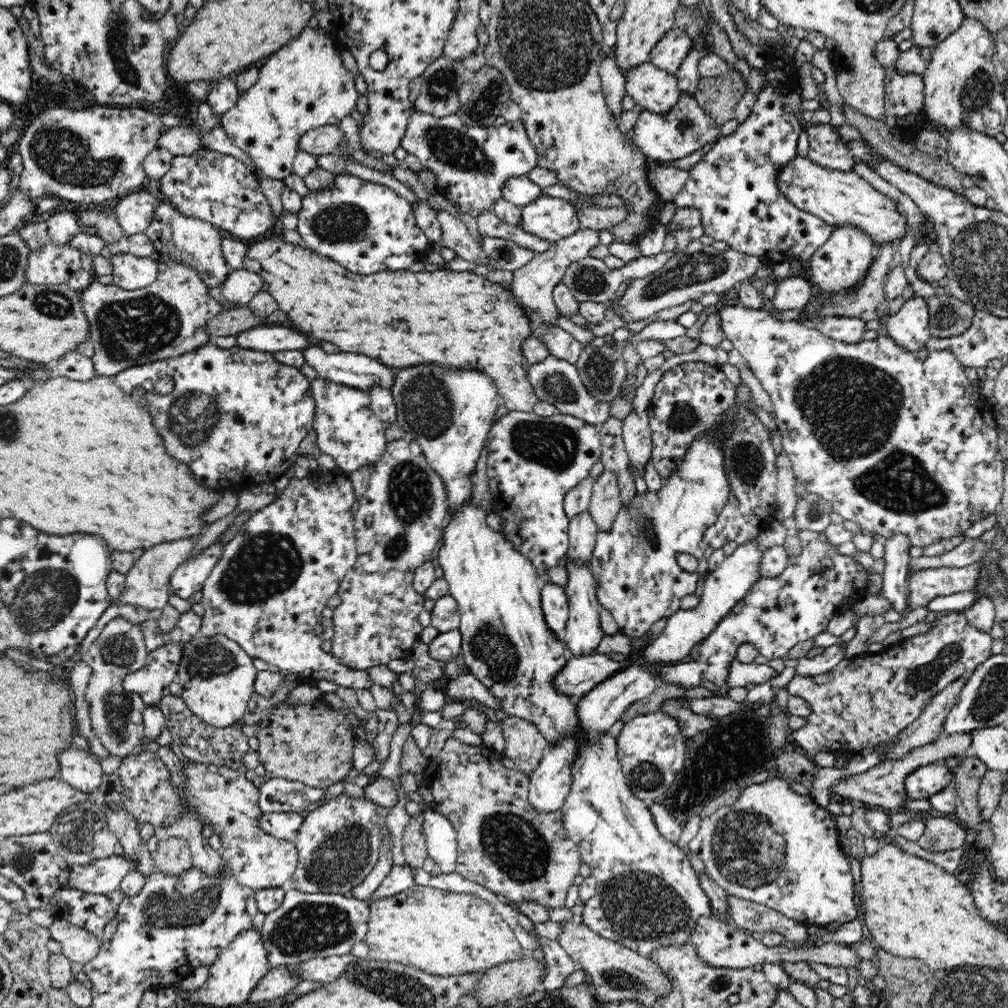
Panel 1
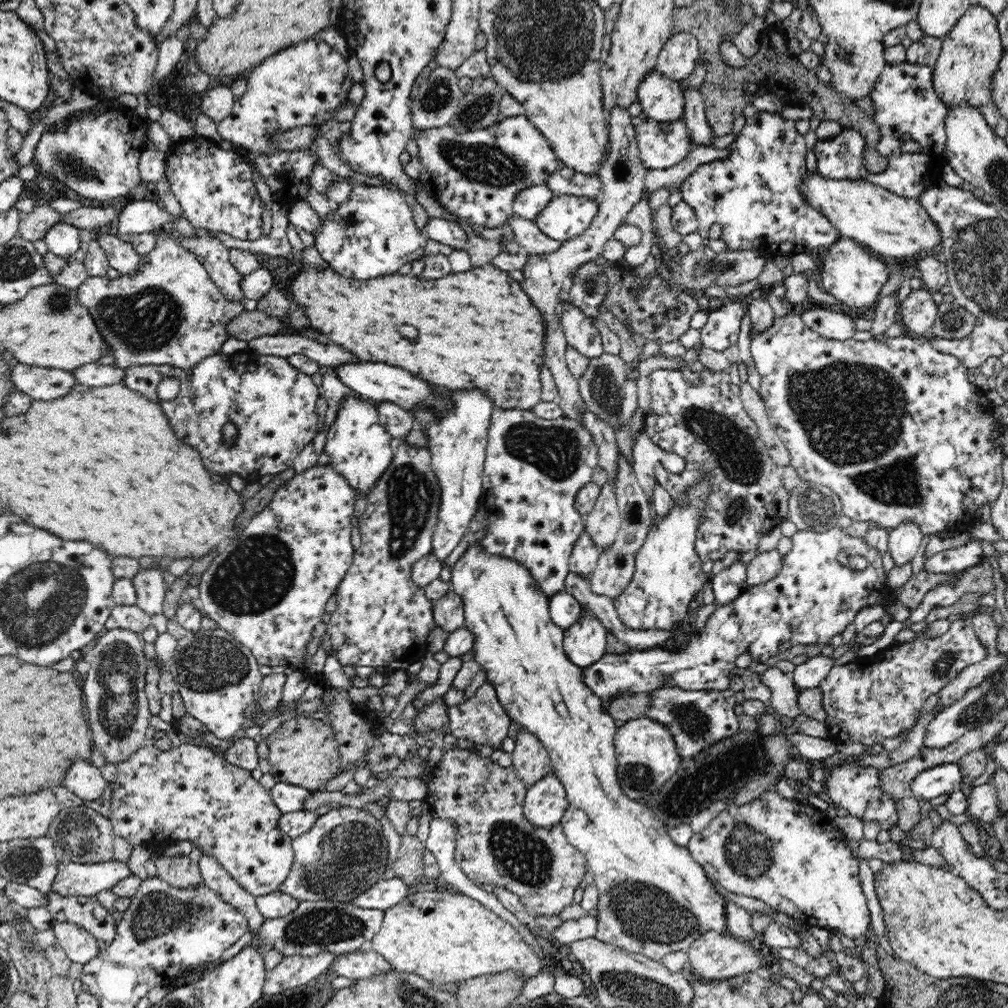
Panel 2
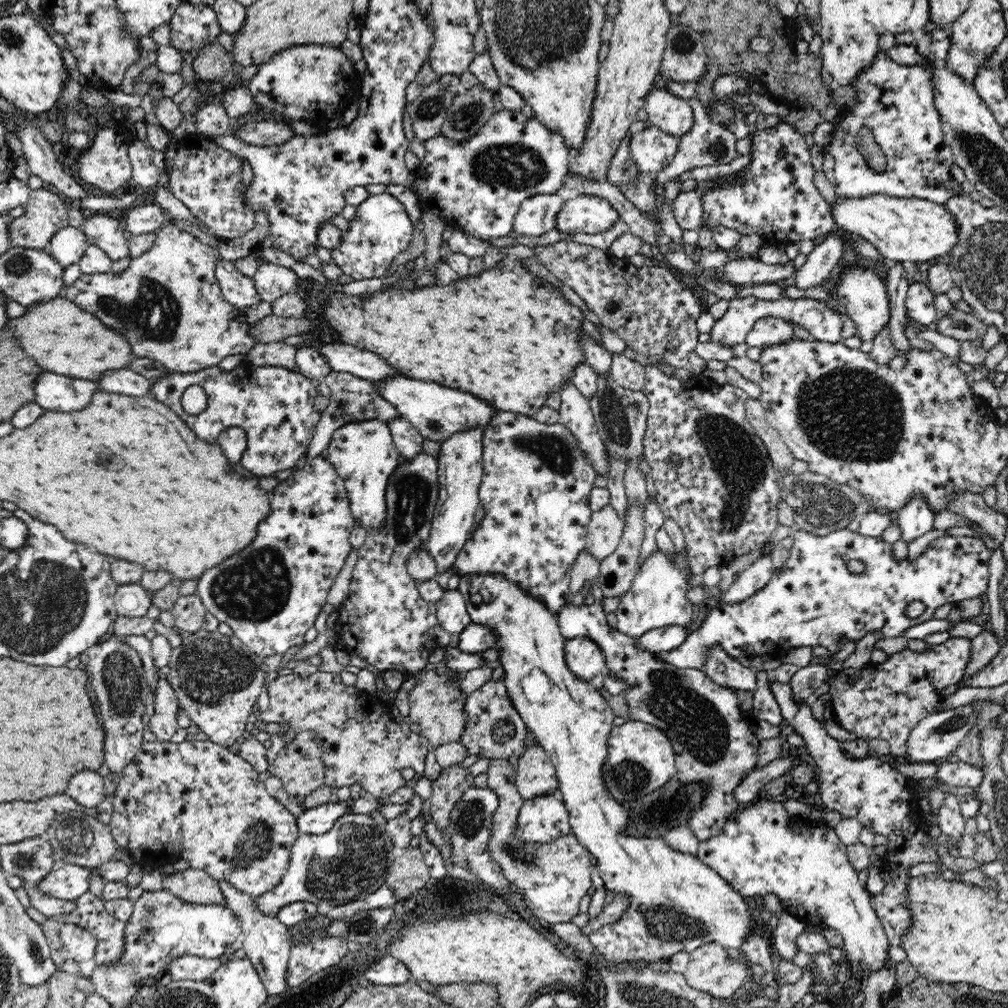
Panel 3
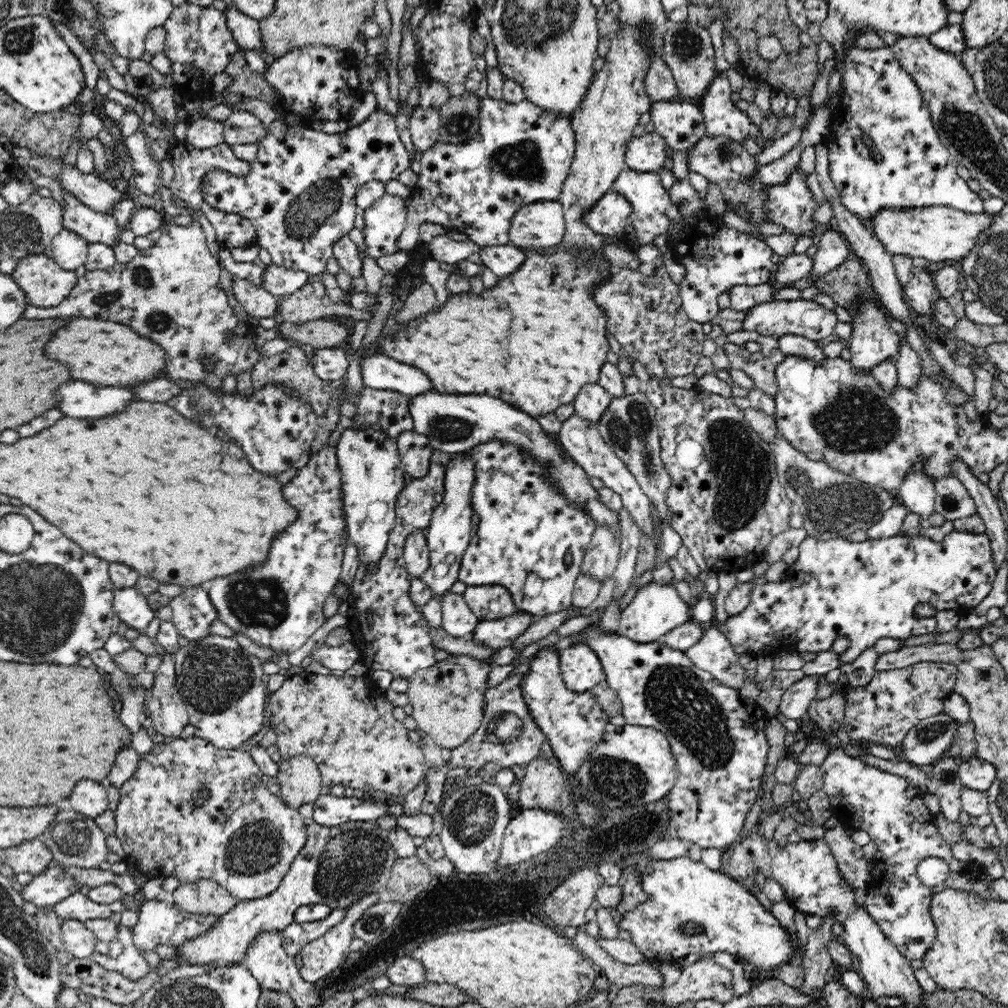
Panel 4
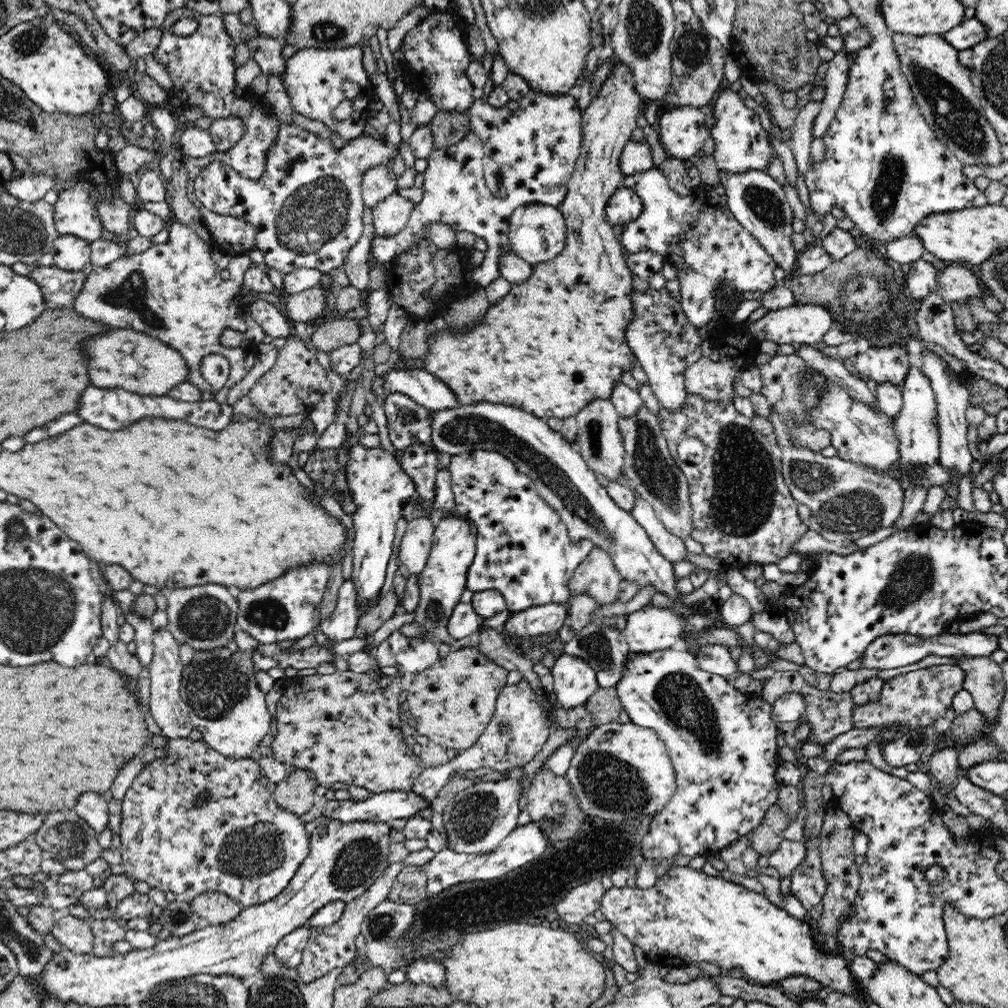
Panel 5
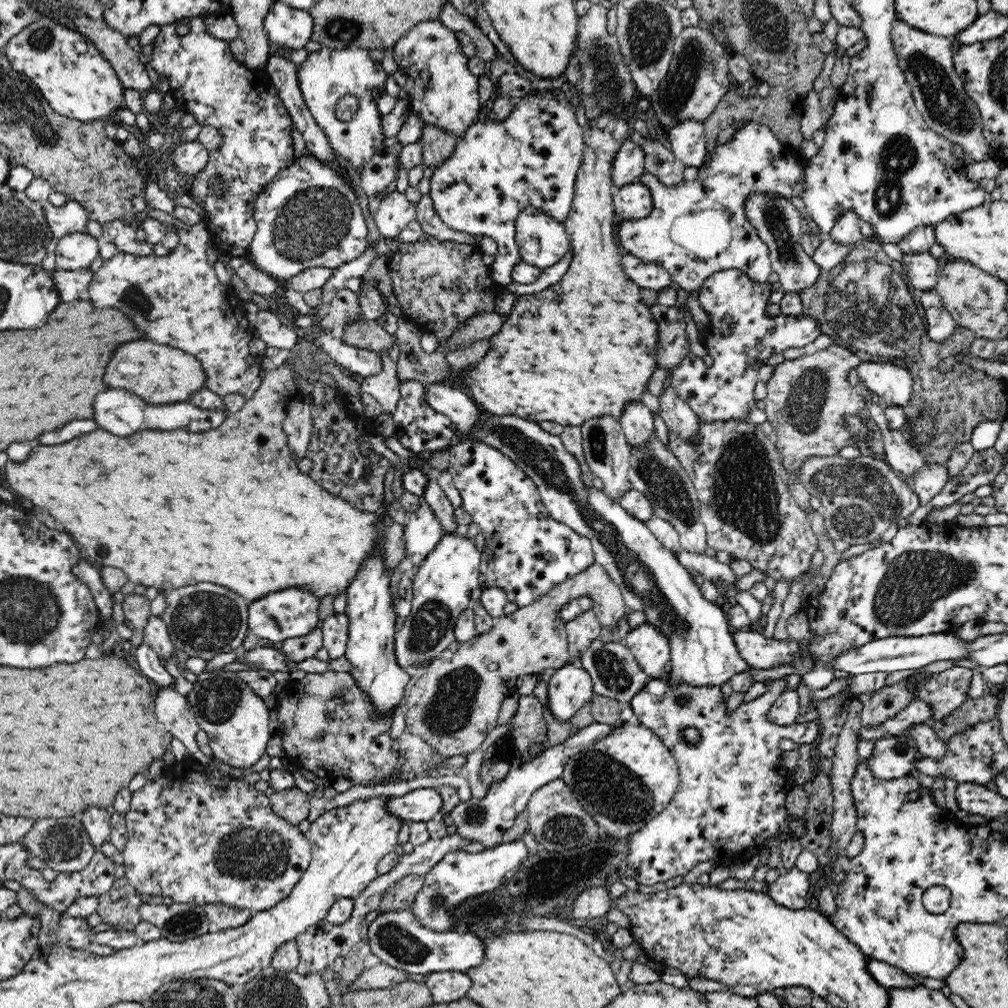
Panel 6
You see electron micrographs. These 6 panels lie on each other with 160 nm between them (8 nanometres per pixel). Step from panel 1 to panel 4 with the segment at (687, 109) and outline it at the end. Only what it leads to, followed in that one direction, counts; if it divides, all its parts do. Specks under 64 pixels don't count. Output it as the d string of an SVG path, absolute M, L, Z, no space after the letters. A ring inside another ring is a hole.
M649 130L639 137L632 137L627 144L625 163L636 172L659 172L671 150L657 132Z

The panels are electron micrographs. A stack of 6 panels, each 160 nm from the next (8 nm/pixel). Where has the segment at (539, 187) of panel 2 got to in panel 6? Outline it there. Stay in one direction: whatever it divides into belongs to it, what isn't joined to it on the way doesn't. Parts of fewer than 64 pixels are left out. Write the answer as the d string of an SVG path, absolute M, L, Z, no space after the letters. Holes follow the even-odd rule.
M535 207L524 208L518 213L515 242L521 260L539 269L554 266L571 250L563 224Z

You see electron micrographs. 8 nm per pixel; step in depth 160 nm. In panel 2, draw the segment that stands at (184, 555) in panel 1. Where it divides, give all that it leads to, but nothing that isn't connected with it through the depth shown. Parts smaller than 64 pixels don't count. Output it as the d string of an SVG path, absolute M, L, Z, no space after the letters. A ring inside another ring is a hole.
M154 556L154 565L149 568L140 568L131 578L134 590L136 591L135 604L150 615L160 614L160 612L162 612L164 599L169 595L165 579L172 560L174 560L174 558L171 558L170 556Z

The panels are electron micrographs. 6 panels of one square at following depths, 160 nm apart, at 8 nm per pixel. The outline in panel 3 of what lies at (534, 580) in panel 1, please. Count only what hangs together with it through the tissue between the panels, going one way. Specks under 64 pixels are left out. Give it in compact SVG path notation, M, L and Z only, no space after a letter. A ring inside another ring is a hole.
M472 572L472 574L460 574L459 584L457 590L464 597L465 605L468 609L468 614L470 615L470 620L474 624L480 624L492 629L496 633L496 642L494 642L494 648L498 651L498 661L500 666L502 666L504 676L502 676L502 681L506 685L506 691L509 695L511 704L513 708L518 712L521 720L526 724L526 727L534 735L536 743L542 746L547 752L550 761L555 766L556 777L558 779L558 789L562 793L564 804L566 805L566 810L568 811L568 824L571 829L571 833L578 840L581 846L584 846L588 850L596 861L596 868L598 869L599 875L604 883L605 892L612 891L614 895L622 894L624 897L628 897L631 900L630 906L622 912L622 916L616 918L610 925L604 927L604 931L590 933L587 937L602 955L603 958L613 962L624 962L626 960L644 960L646 962L656 962L656 961L668 961L671 956L674 956L677 952L692 952L696 950L698 946L706 944L708 942L716 942L720 946L728 949L739 949L741 948L744 938L750 934L750 930L758 929L760 931L765 927L759 920L758 916L748 908L744 897L738 894L726 880L724 880L714 869L706 866L696 855L688 854L684 852L678 852L670 845L666 843L663 836L660 837L636 837L633 835L628 835L628 826L630 826L630 821L632 818L632 810L626 806L626 803L616 800L607 789L604 780L604 764L606 764L608 755L608 736L612 732L614 725L614 719L616 713L612 707L604 699L604 696L599 692L598 685L595 682L590 682L584 678L576 676L568 666L565 659L565 642L567 638L562 636L561 630L559 629L558 621L556 620L556 614L550 612L549 608L537 598L534 598L531 594L528 594L524 588L518 586L515 582L508 580L503 573L496 572Z

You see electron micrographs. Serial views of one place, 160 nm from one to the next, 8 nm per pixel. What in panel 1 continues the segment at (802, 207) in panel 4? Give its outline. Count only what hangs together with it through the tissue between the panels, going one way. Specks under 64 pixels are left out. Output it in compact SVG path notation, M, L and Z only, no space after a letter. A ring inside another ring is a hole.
M768 80L766 83L761 86L759 93L757 94L756 102L752 107L752 112L749 114L749 117L744 121L739 123L737 129L730 135L721 136L712 146L712 148L700 159L700 161L694 165L689 172L689 177L685 182L685 185L682 187L682 190L676 195L675 200L673 201L676 208L696 208L702 214L702 225L704 226L704 233L706 236L713 238L714 241L722 241L728 243L731 249L738 252L746 253L750 256L756 256L760 258L764 264L772 268L772 266L778 264L779 262L789 263L800 261L808 262L812 257L814 252L818 251L818 248L822 247L822 244L826 243L826 240L830 239L830 236L833 232L833 226L822 221L816 216L810 215L808 212L803 212L802 210L796 208L778 189L776 185L776 178L778 178L778 170L782 164L790 162L796 154L796 148L799 146L798 140L803 136L803 129L800 125L798 118L794 116L793 113L790 113L789 109L786 108L784 103L782 103L781 91L774 88Z

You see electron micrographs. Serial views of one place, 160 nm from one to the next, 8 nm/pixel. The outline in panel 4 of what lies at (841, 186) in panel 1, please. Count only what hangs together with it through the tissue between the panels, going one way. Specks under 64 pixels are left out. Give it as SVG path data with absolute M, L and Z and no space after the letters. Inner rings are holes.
M921 207L910 209L881 209L865 223L891 256L923 258L938 266L941 261L962 261L977 244L978 236L991 226L992 215L970 214L949 207Z

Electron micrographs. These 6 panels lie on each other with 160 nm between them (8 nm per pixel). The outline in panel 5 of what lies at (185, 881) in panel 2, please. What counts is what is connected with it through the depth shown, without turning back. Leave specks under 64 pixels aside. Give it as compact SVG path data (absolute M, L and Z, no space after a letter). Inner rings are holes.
M215 890L202 892L189 905L199 918L207 918L210 924L224 924L232 920L243 906L223 892Z

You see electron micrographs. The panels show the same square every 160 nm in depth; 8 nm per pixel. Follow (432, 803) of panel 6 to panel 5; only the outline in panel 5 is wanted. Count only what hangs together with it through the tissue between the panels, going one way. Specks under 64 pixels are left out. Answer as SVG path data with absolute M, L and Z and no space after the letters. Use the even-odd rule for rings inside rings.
M386 791L372 793L365 800L327 800L322 805L321 816L349 823L370 821L371 823L391 823L396 818L412 818L427 814L429 803L424 802L414 791Z

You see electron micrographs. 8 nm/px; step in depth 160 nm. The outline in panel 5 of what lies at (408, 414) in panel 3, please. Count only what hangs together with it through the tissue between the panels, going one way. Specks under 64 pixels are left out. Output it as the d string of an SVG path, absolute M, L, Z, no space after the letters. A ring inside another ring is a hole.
M474 402L474 404L458 405L456 408L446 410L428 410L430 416L430 440L437 452L445 452L451 455L459 455L478 449L494 450L502 453L506 458L514 461L520 472L527 474L535 484L538 495L542 497L564 521L568 534L574 541L580 538L589 538L594 547L606 550L612 557L615 567L621 578L626 581L634 580L636 584L654 584L659 592L668 596L678 596L676 576L672 571L672 562L660 555L646 535L646 531L638 521L632 517L629 511L621 509L607 494L589 468L581 452L574 447L562 432L555 431L549 427L545 419L538 418L521 408L508 406L507 404L496 404L494 402Z

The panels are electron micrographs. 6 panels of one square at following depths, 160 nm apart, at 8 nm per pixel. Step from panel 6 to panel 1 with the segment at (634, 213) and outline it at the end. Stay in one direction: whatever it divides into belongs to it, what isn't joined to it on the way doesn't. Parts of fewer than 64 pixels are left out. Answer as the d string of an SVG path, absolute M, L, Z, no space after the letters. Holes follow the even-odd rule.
M540 195L521 208L518 227L552 243L575 234L582 226L576 208L562 198Z

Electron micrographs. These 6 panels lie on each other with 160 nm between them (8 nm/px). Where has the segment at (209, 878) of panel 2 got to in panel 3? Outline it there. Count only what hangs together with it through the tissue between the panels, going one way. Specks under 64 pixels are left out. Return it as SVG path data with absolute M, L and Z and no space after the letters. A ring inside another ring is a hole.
M226 879L216 880L223 902L241 920L242 948L246 952L245 958L251 961L258 972L269 995L278 995L284 992L287 986L286 968L291 954L293 943L288 938L288 927L282 924L275 915L264 914L255 902L255 897L234 888Z

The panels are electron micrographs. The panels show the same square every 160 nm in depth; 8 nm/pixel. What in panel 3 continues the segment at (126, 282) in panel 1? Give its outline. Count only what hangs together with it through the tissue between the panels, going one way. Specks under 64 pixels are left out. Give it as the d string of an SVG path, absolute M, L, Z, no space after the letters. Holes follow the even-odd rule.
M100 212L86 213L83 234L89 245L98 246L112 262L130 257L130 246L124 238L119 219Z

